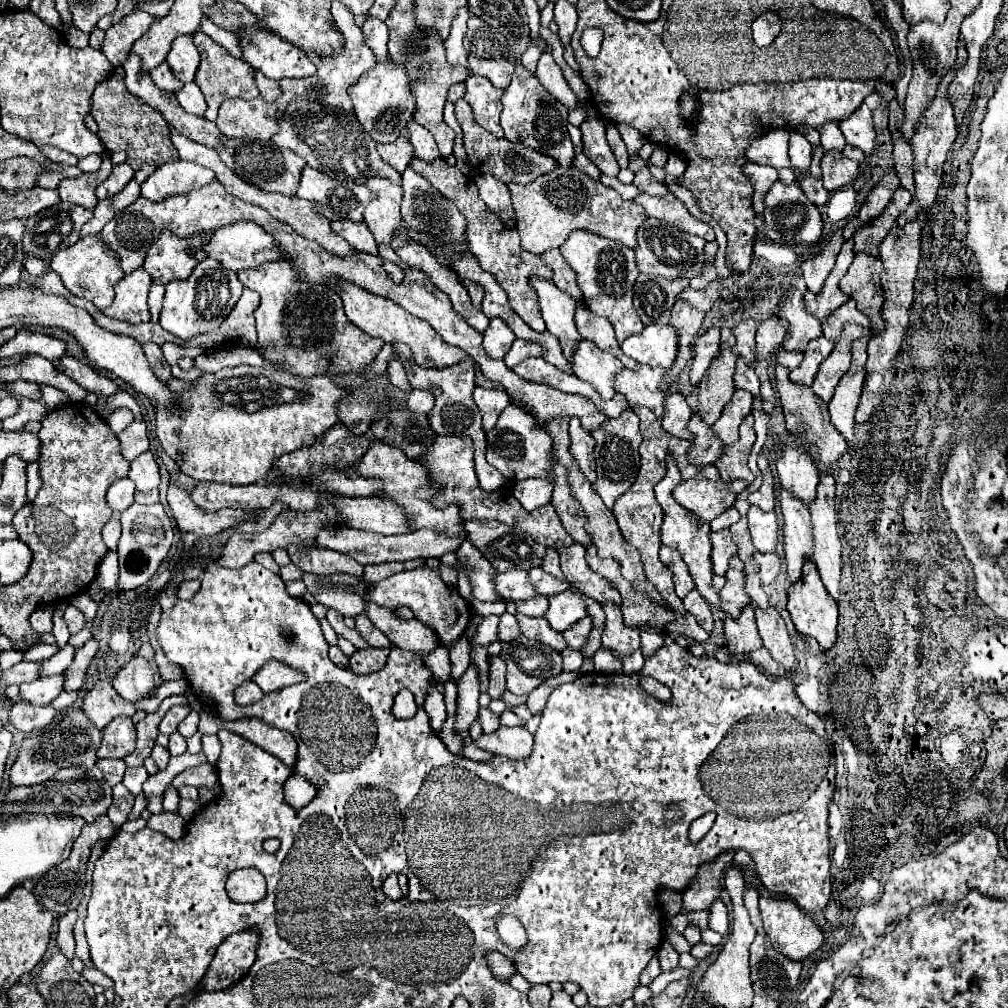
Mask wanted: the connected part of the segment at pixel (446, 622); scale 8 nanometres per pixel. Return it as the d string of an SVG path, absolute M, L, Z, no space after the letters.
M423 566L415 570L405 570L399 574L393 574L379 584L373 586L373 590L367 594L367 602L375 602L379 606L389 606L389 608L399 608L399 606L409 606L415 614L417 620L427 624L437 636L441 644L451 644L455 642L465 628L469 626L471 620L471 608L469 604L459 596L455 588L449 588L439 572Z

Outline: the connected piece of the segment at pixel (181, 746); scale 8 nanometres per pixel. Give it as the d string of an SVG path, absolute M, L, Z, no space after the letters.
M179 732L171 734L171 736L169 736L169 746L167 746L167 750L169 750L171 756L179 756L179 754L183 754L183 752L187 750L187 742L185 742L185 738L183 738Z

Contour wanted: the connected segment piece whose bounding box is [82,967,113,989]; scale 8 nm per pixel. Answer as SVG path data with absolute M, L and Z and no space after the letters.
M84 967L82 975L91 985L100 985L104 989L113 987L113 981L94 967Z

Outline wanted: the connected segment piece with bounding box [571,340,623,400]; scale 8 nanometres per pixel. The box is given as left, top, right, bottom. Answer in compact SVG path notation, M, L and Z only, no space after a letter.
M581 340L571 358L571 364L573 364L573 374L579 380L593 384L605 400L615 396L613 376L623 368L623 364L613 354L597 348L589 340Z

